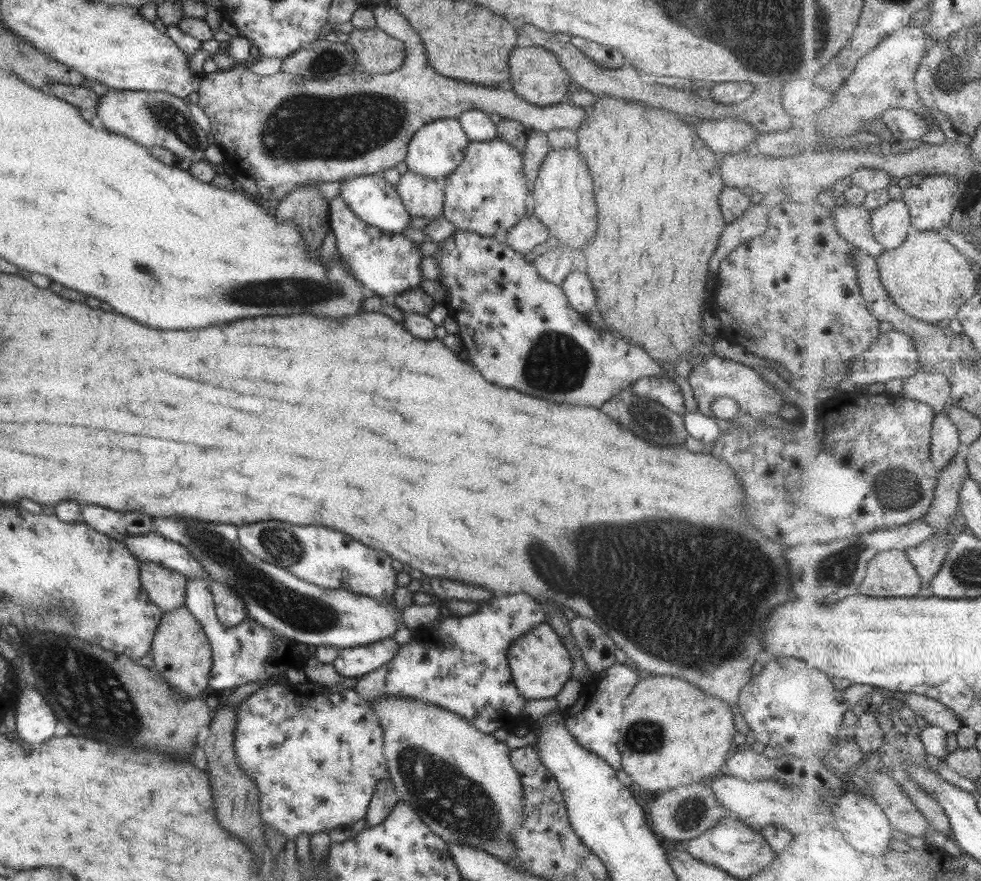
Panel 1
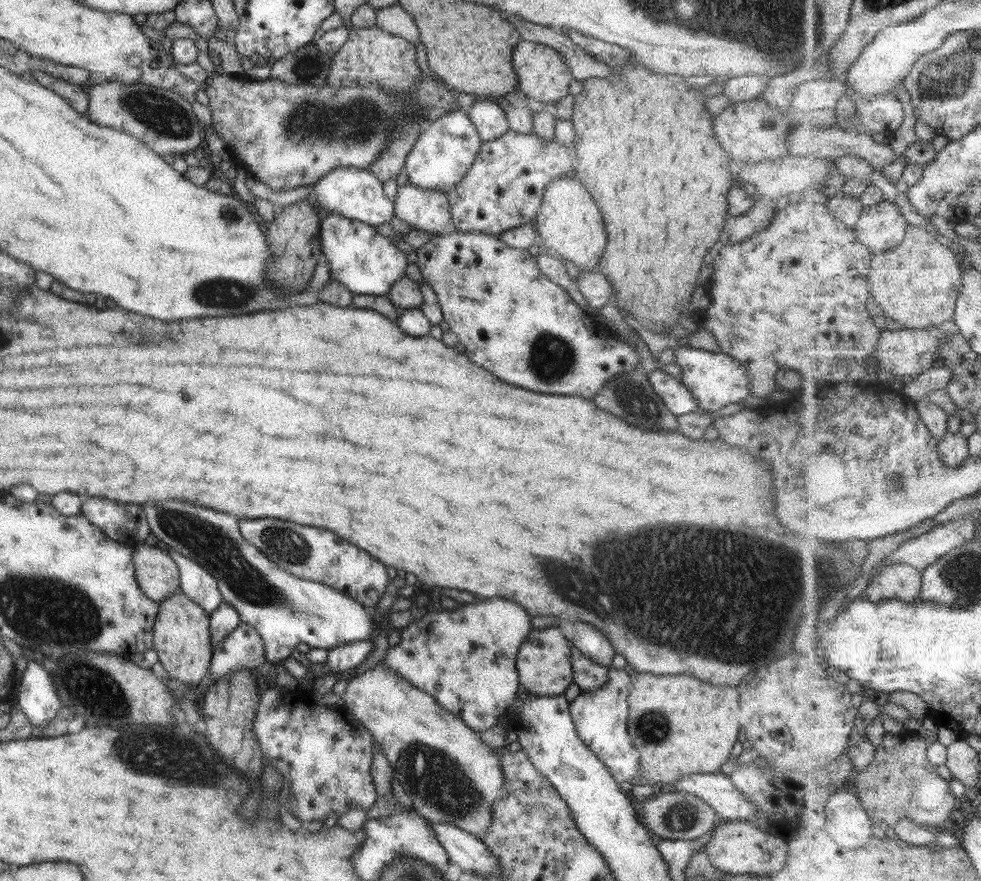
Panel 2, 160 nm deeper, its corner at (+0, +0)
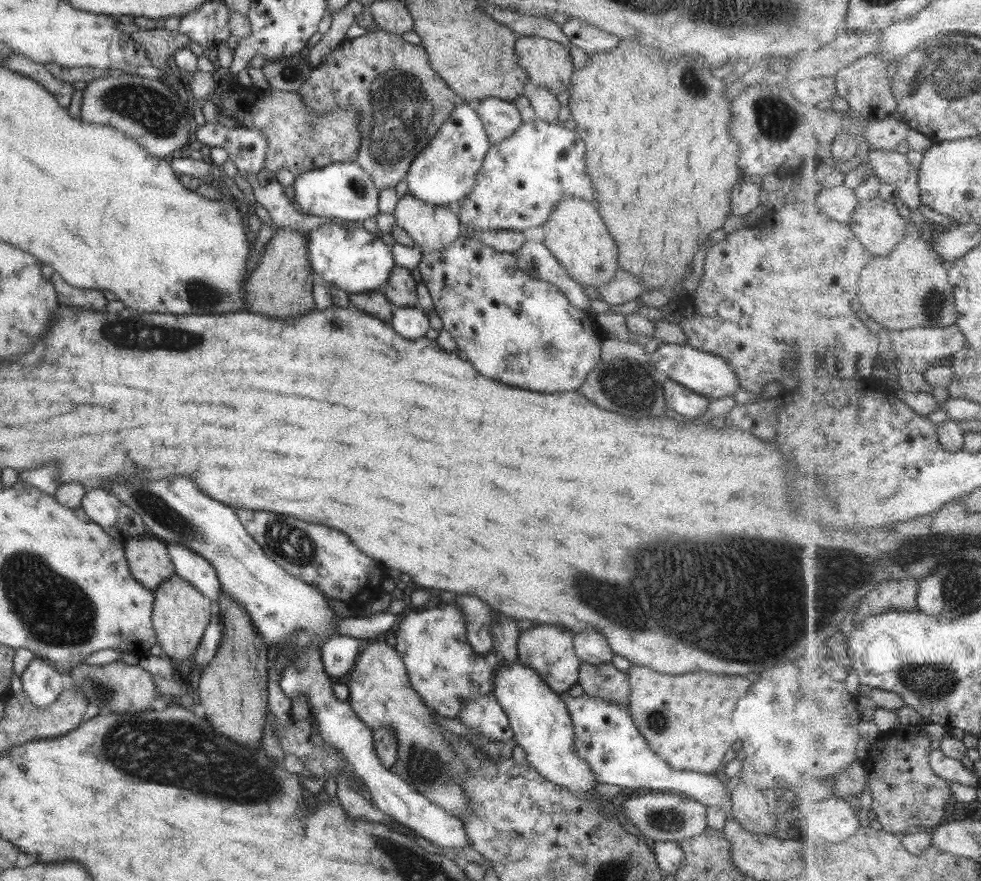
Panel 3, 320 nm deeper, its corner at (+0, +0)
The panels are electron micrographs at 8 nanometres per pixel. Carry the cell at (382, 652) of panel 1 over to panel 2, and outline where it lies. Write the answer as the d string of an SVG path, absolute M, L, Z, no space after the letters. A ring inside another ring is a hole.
M369 639L338 644L326 649L325 665L330 668L332 673L343 672L343 670L349 670L363 662L371 654L371 650L372 644Z

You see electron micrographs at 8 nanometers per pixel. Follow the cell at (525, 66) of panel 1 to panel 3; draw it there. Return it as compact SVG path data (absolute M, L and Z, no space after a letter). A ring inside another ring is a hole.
M521 36L515 42L514 54L531 84L557 94L568 88L575 69L569 51L563 47L543 37Z

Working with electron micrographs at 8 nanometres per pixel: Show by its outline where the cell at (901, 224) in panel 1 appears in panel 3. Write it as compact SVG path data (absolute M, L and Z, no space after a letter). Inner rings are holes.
M880 197L860 200L849 223L874 256L891 254L908 233L908 220L899 214L895 203Z

